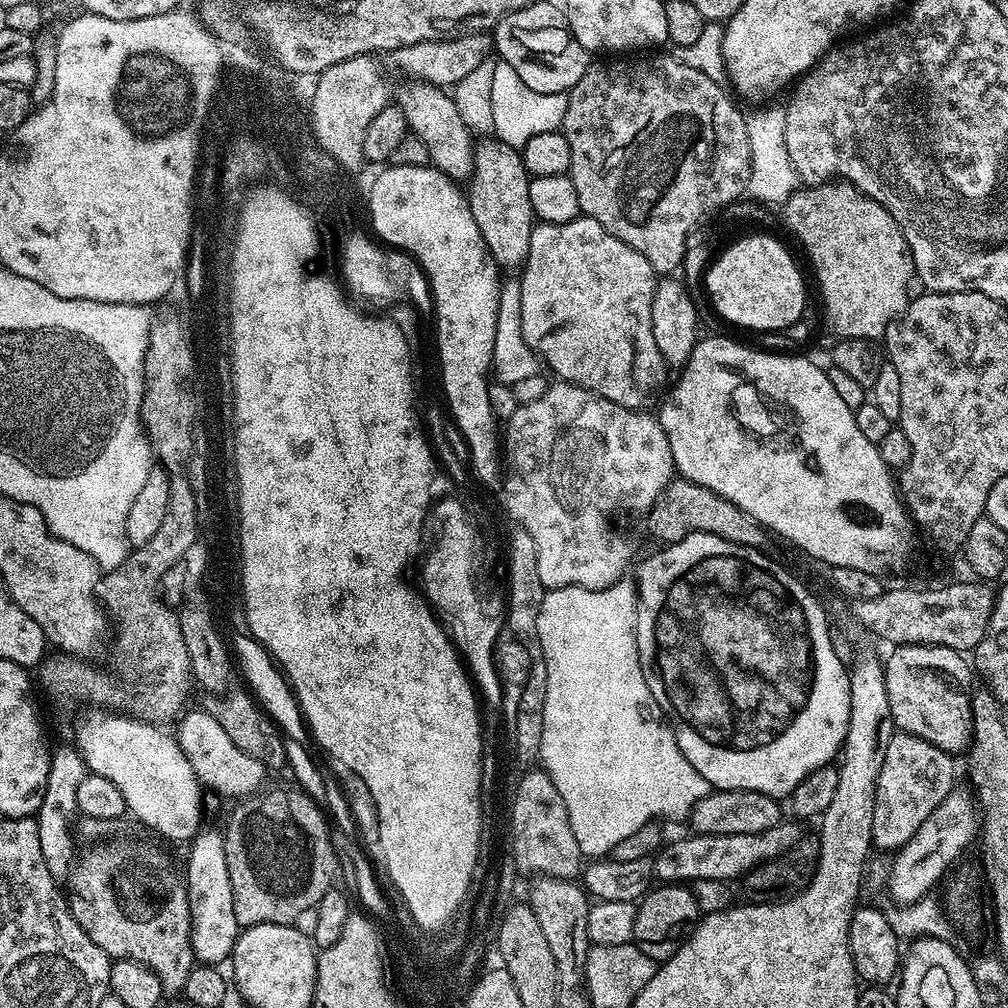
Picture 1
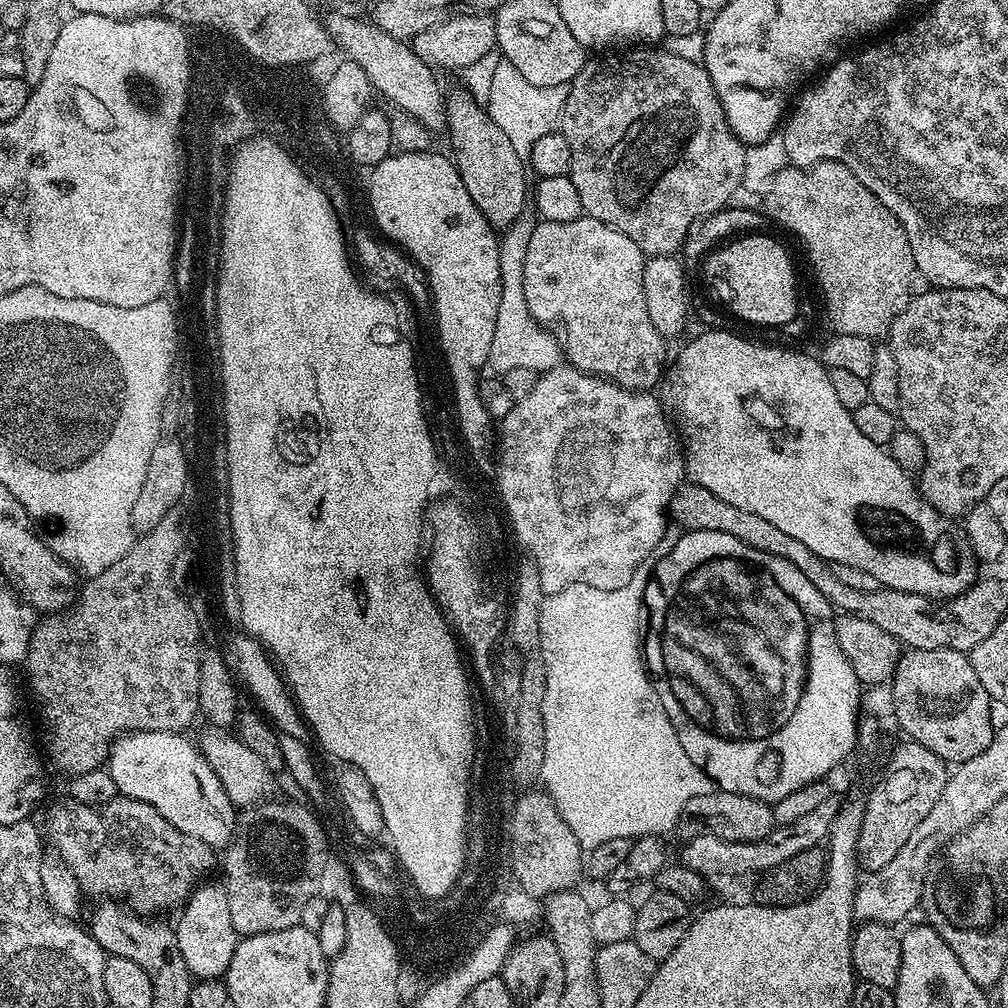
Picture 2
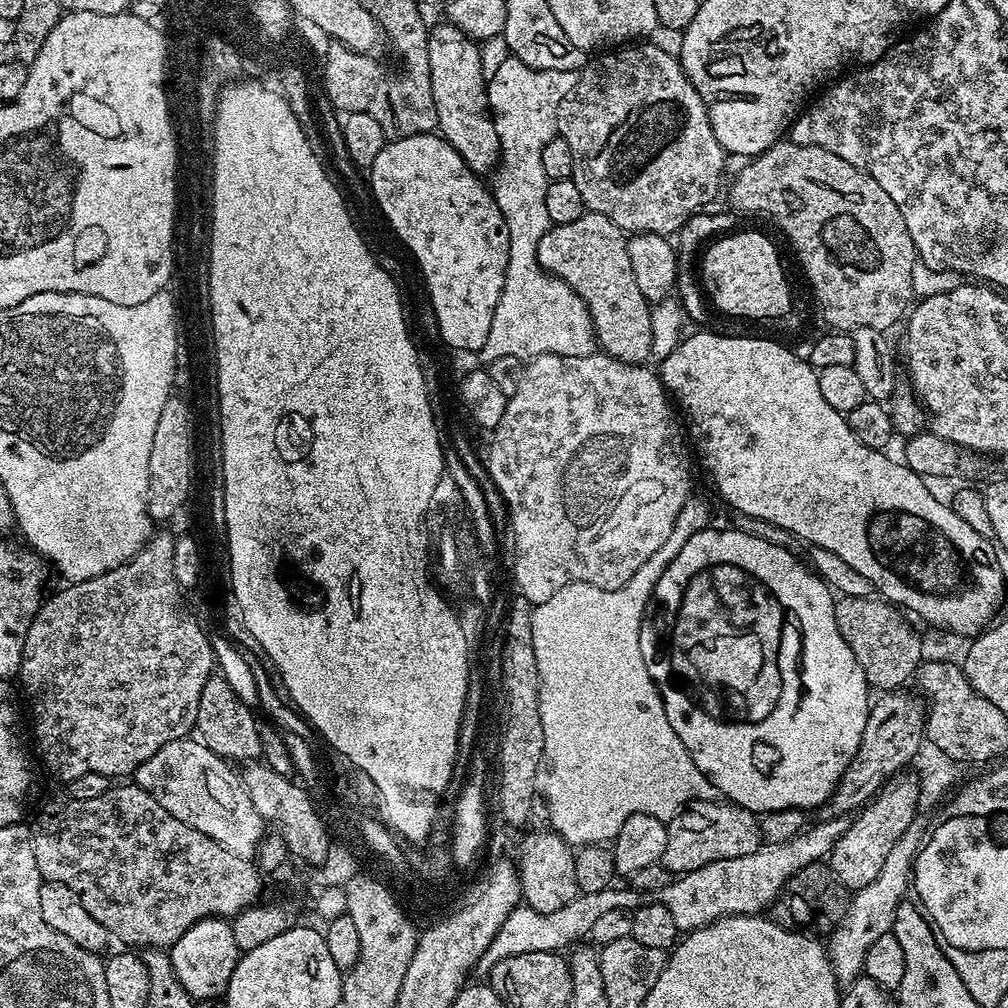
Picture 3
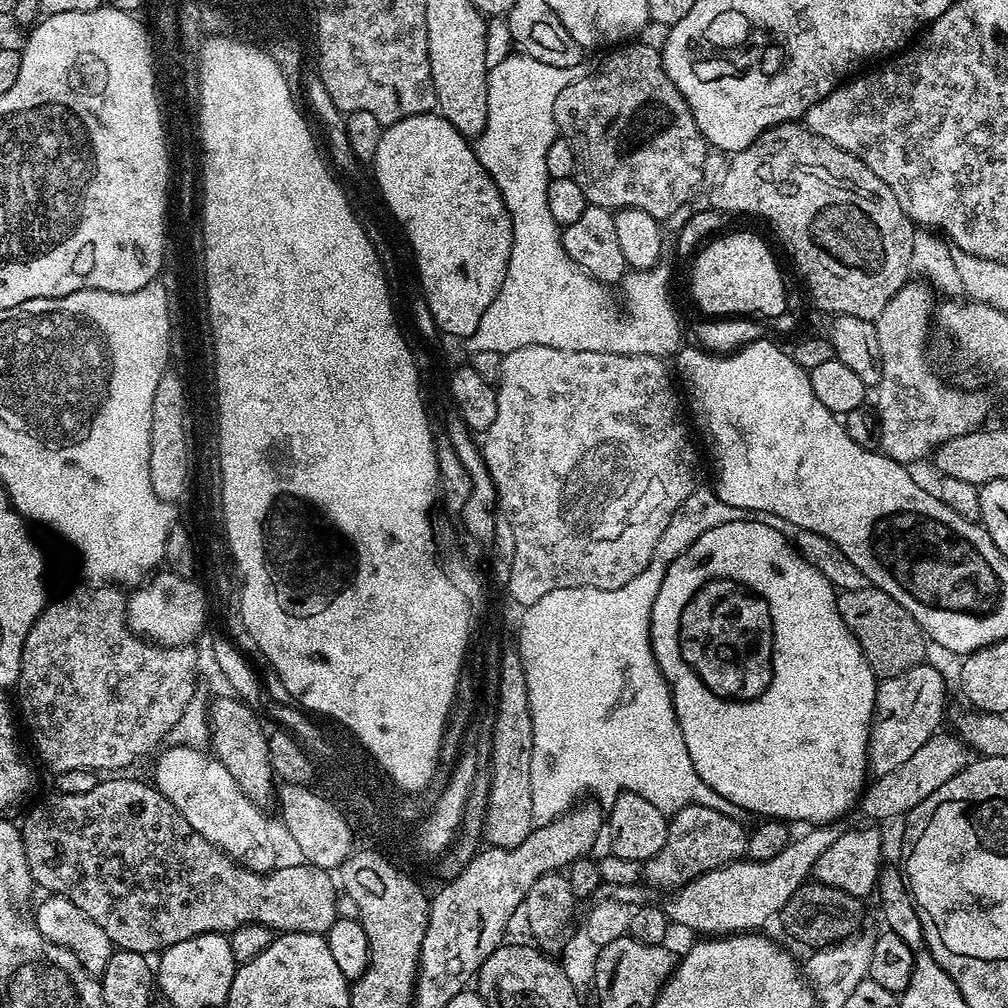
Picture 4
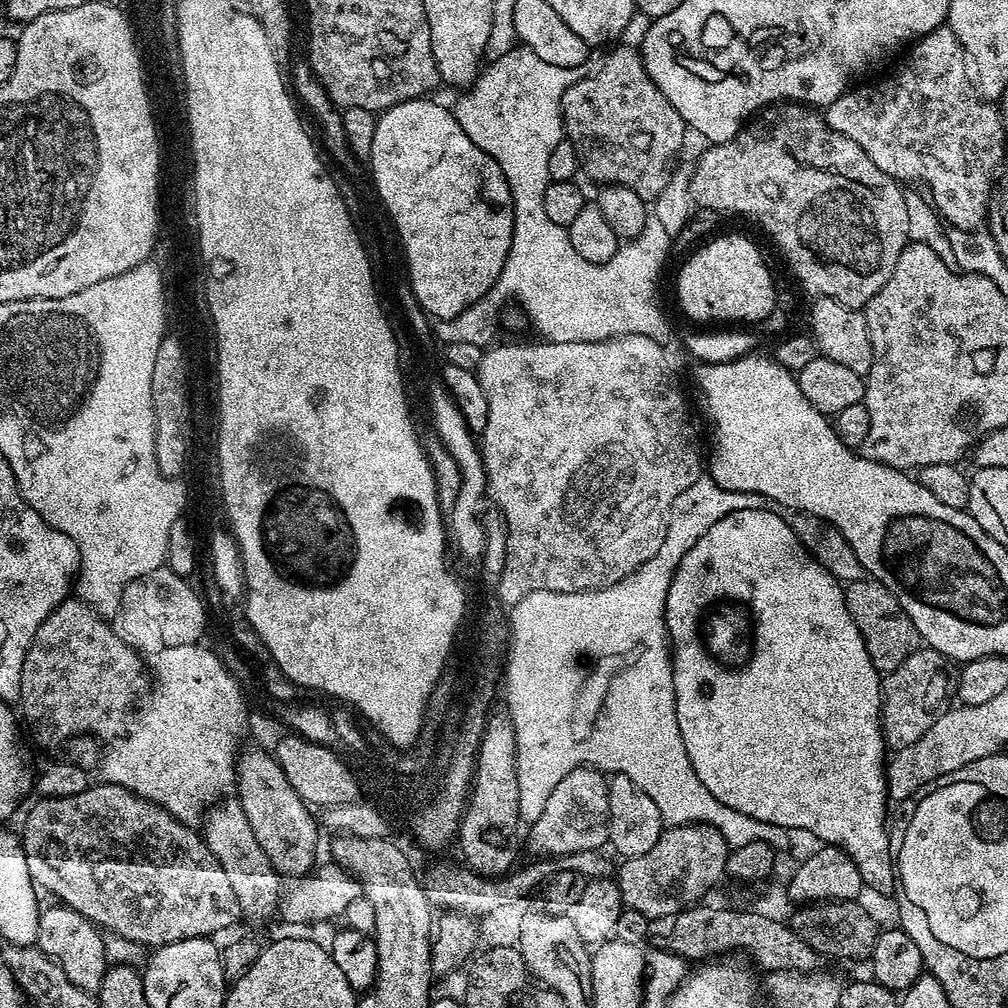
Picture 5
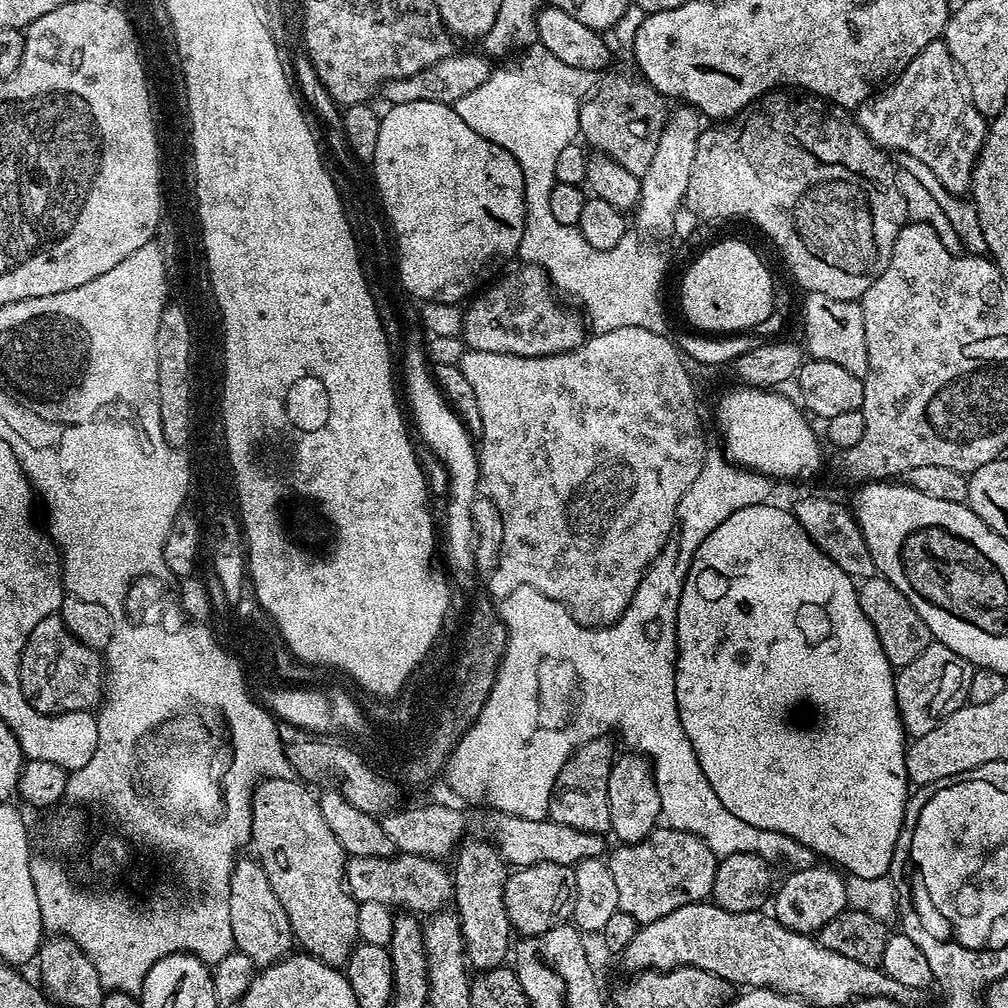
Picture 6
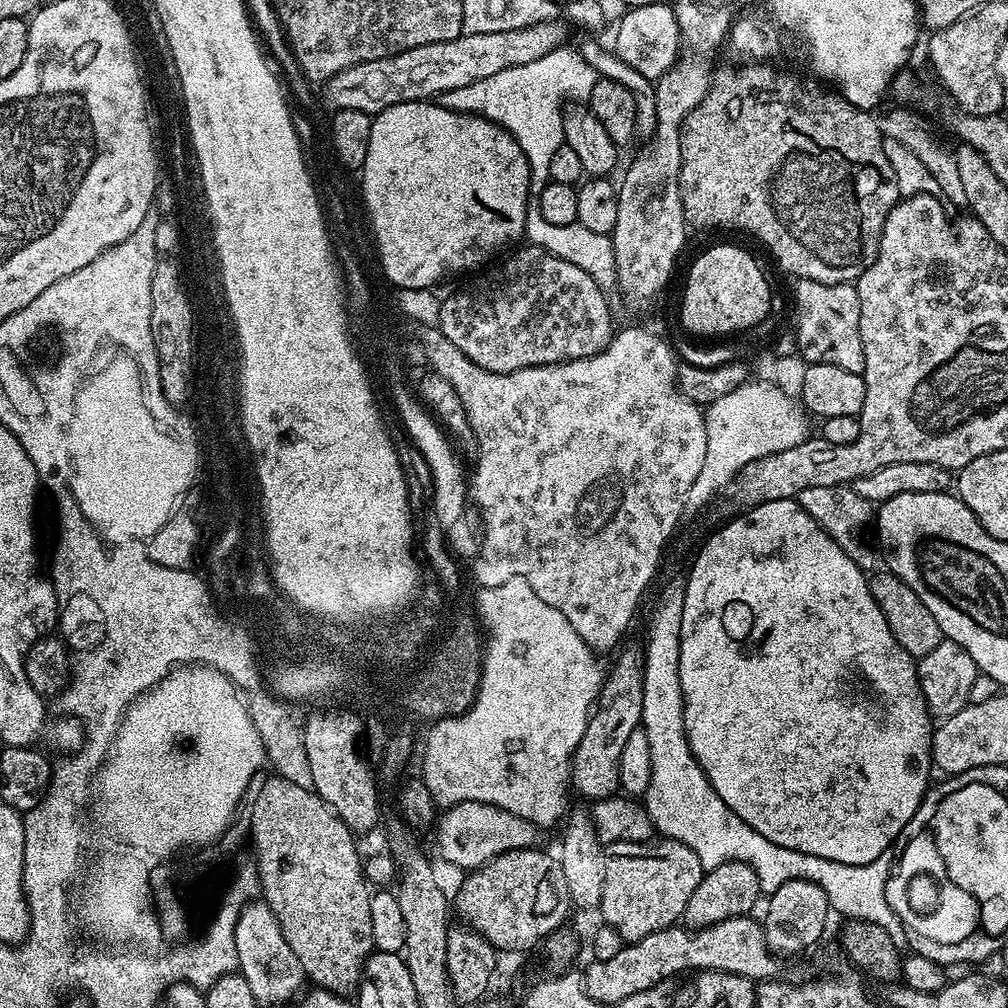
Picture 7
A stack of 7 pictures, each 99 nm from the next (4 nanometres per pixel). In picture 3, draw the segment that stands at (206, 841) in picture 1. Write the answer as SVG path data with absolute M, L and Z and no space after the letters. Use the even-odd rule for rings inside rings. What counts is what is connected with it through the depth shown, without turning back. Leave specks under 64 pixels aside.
M209 918L190 926L190 930L186 930L186 934L172 945L170 955L178 982L182 982L193 1001L198 1001L215 1000L227 993L228 983L242 953L234 942L231 923L224 918Z

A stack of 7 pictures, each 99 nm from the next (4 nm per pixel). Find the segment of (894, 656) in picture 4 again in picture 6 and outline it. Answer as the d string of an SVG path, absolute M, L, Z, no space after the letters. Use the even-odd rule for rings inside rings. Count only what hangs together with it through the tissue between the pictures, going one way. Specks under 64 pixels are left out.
M877 574L868 580L859 581L856 597L862 606L862 614L866 614L866 618L870 618L870 622L882 642L882 650L886 654L886 658L897 669L914 662L914 658L918 658L918 654L922 654L922 650L926 650L934 643L932 631L928 629L926 622L918 614L918 610L914 610L914 606L906 598L906 594L902 594L902 590L898 590L898 586L894 586L884 576Z

